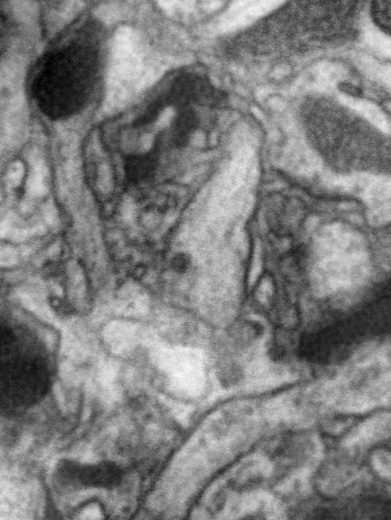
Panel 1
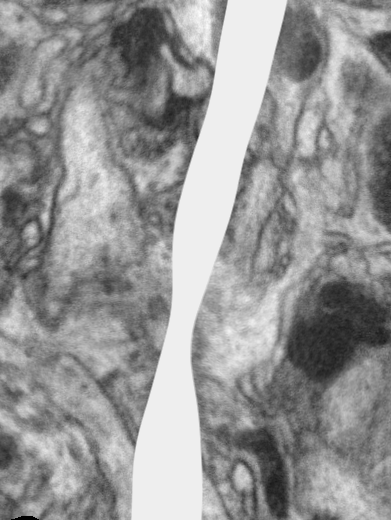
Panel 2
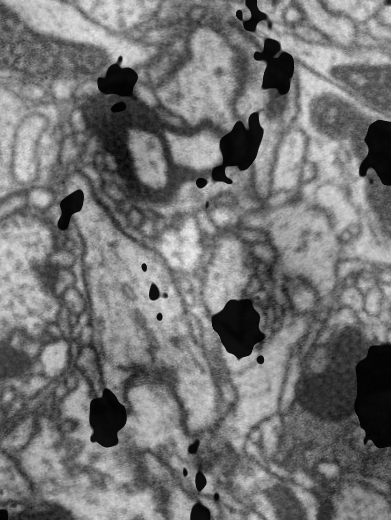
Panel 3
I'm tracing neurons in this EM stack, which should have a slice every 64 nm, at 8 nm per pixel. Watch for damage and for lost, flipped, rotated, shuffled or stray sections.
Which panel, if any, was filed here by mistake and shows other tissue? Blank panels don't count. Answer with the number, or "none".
none

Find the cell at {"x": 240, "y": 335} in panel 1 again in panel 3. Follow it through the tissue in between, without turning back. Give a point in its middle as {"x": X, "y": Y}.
{"x": 88, "y": 363}

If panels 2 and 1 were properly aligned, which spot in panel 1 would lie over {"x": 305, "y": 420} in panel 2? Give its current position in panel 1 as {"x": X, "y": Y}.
{"x": 22, "y": 452}

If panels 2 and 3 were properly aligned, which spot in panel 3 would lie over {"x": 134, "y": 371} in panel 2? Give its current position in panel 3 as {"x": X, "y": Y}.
{"x": 187, "y": 435}

